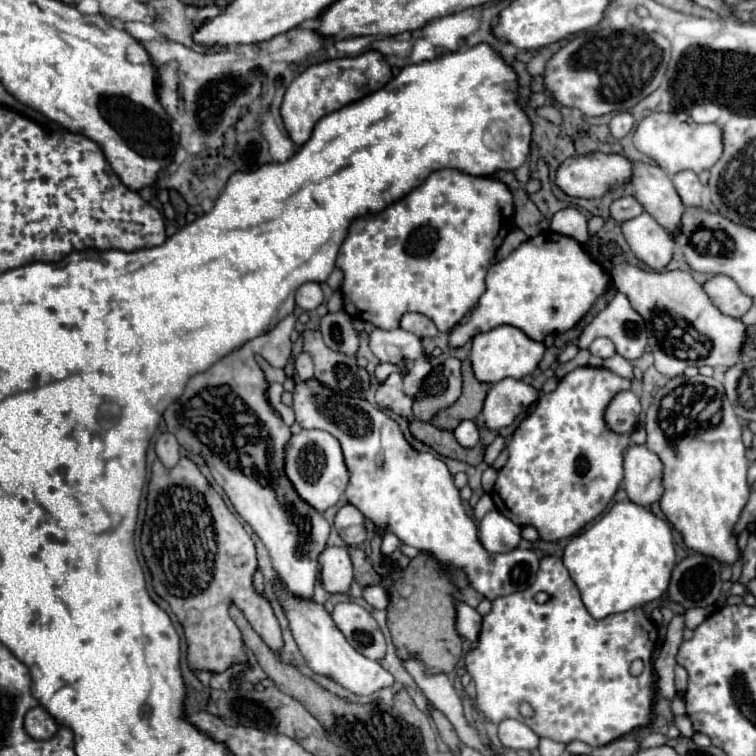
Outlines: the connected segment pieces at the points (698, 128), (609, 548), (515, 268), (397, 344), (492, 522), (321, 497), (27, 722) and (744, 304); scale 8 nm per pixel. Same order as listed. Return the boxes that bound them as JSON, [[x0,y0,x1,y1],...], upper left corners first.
[[634,103,731,175],[562,501,676,619],[450,231,610,347],[370,327,426,365],[480,511,522,553],[286,429,348,513],[24,707,58,739],[704,275,754,319]]

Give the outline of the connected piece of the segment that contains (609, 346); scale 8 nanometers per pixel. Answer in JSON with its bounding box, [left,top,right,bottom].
[588,337,616,359]

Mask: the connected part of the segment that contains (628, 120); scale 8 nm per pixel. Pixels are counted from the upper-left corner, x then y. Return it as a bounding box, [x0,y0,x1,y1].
[610,113,634,139]

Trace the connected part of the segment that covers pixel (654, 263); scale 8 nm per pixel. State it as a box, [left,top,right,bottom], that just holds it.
[622,213,676,271]

